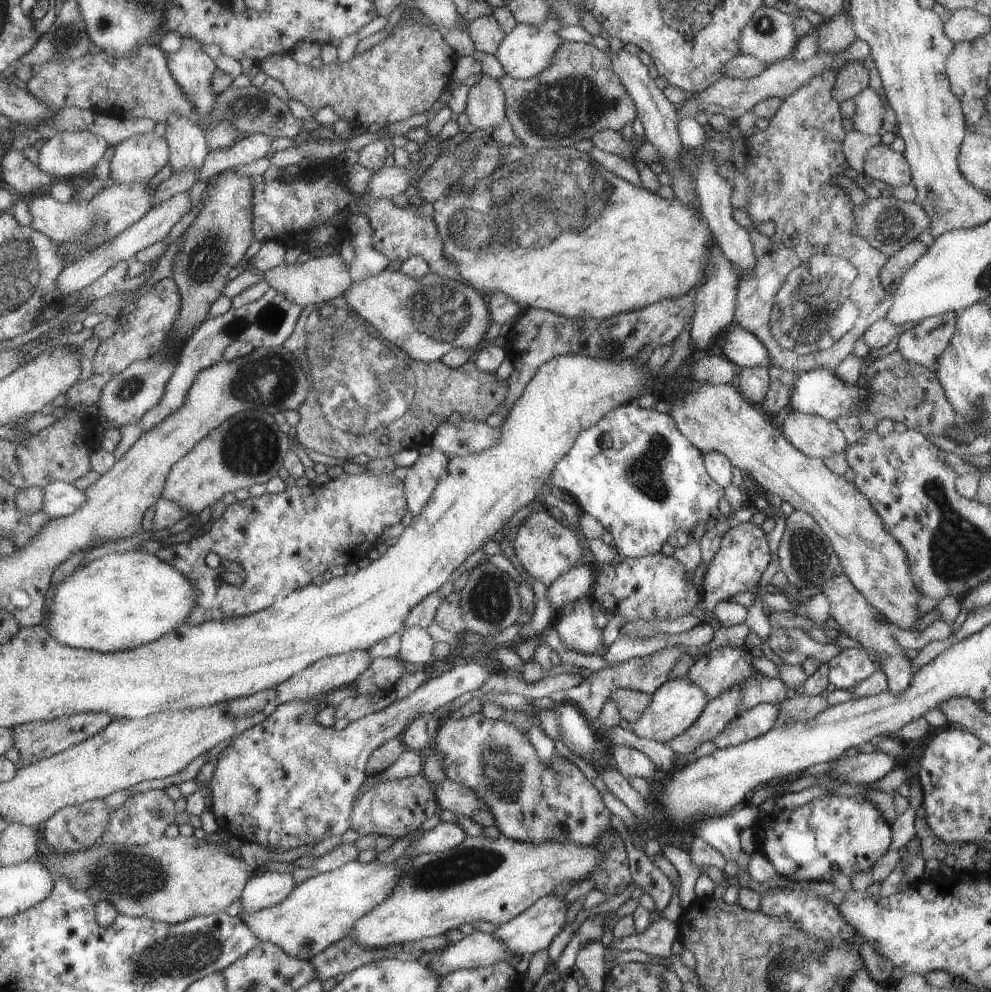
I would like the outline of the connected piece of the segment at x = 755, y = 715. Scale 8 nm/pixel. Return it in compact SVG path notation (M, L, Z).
M759 703L733 717L724 729L709 741L715 744L717 749L748 741L773 728L777 713L778 705Z

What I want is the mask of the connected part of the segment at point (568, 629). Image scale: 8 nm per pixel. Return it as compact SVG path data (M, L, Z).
M589 596L579 597L574 600L573 608L564 615L558 615L558 621L555 630L563 644L568 648L575 648L579 653L588 655L604 655L607 649L601 648L601 629L593 623L593 606Z

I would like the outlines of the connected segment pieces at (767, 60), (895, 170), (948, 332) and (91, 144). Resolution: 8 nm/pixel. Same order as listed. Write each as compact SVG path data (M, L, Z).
M761 5L740 34L740 52L757 57L766 65L791 56L799 38L793 31L791 14Z
M876 143L863 156L862 173L881 180L891 187L911 184L910 168L902 153L893 151L889 145Z
M943 313L924 318L923 321L915 323L911 328L908 328L898 336L896 350L909 362L917 363L935 371L941 353L948 348L949 341L951 341L953 331L955 330L955 321L953 313Z
M63 131L42 142L38 165L55 178L83 176L97 166L109 150L110 142L89 131Z

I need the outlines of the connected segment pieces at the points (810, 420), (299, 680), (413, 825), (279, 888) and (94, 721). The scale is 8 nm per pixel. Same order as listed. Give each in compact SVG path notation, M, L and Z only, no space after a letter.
M791 410L781 422L781 432L797 450L809 457L822 460L829 455L843 453L848 446L835 421L830 421L817 415L803 414Z
M352 650L338 655L321 657L319 660L312 662L308 667L304 667L303 670L289 677L287 681L280 682L273 687L277 693L277 702L280 704L311 696L321 696L345 687L369 666L370 660L365 652L366 650Z
M420 774L412 777L405 777L400 779L387 779L375 784L367 791L357 797L357 802L353 805L352 814L349 817L349 822L352 824L350 829L357 832L360 836L368 834L376 834L377 836L390 836L396 839L403 835L409 835L419 826L423 824L423 820L433 816L435 810L435 800L431 794L431 786L427 784L427 780Z
M269 872L253 876L240 899L242 912L251 914L280 903L295 887L293 875Z
M77 713L72 715L63 715L52 721L33 721L13 728L16 736L14 746L20 750L20 761L18 767L32 765L36 762L51 758L60 752L66 751L88 738L99 734L105 730L115 719L109 713Z

